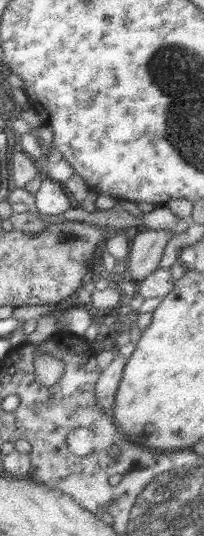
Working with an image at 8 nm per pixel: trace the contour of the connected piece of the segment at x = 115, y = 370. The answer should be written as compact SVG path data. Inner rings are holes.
M115 352L114 356L111 364L102 372L102 378L98 381L98 389L96 390L99 406L103 406L103 410L107 410L111 417L117 406L117 394L127 362L129 362L129 359L125 358L123 354Z

